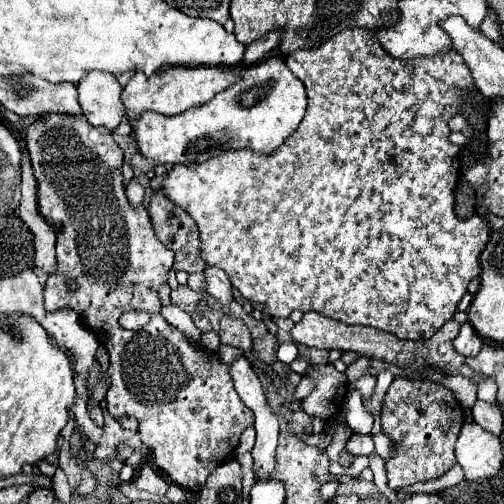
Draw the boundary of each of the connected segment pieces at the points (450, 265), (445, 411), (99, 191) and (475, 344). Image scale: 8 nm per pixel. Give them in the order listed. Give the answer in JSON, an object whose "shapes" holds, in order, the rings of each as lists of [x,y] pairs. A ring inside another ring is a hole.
{"shapes":[[[[352,28],[352,30],[338,32],[328,42],[324,42],[314,50],[296,50],[288,54],[284,62],[292,70],[292,74],[304,84],[308,94],[306,114],[300,126],[294,130],[294,134],[290,134],[284,140],[284,144],[276,148],[276,152],[272,154],[240,148],[240,150],[220,152],[208,162],[202,162],[196,166],[176,164],[168,172],[168,178],[164,180],[164,188],[162,188],[164,194],[196,220],[200,230],[200,258],[204,258],[208,266],[216,266],[224,270],[232,286],[238,288],[240,294],[252,304],[266,306],[270,316],[286,318],[294,310],[300,310],[300,312],[314,310],[318,314],[324,314],[344,324],[372,326],[372,328],[396,334],[402,340],[432,338],[434,332],[454,316],[462,296],[466,294],[468,282],[480,274],[480,252],[484,250],[490,238],[490,228],[484,218],[474,216],[468,220],[458,220],[454,212],[454,190],[460,176],[460,162],[458,162],[460,148],[448,142],[448,134],[450,134],[448,120],[454,114],[458,114],[460,96],[464,94],[464,90],[474,90],[472,76],[462,56],[454,50],[448,50],[430,58],[420,56],[412,60],[396,60],[378,46],[378,40],[372,38],[370,30]]],[[[396,376],[392,380],[382,404],[382,432],[386,432],[398,446],[396,456],[386,462],[388,484],[392,484],[392,490],[398,490],[416,482],[424,482],[427,479],[434,480],[450,470],[450,466],[456,460],[454,444],[464,424],[464,412],[460,408],[462,408],[460,402],[454,398],[450,390],[446,390],[438,382],[432,382],[426,376]]],[[[42,114],[40,120],[36,120],[34,124],[28,126],[28,132],[26,132],[26,148],[30,152],[30,160],[32,160],[32,168],[34,168],[34,176],[36,176],[36,182],[38,182],[38,210],[40,214],[44,216],[44,220],[54,228],[56,232],[56,272],[52,272],[48,276],[48,282],[46,282],[46,288],[44,288],[44,306],[48,312],[54,312],[54,310],[62,310],[62,308],[72,308],[80,320],[84,322],[86,328],[92,330],[92,334],[98,338],[98,342],[108,350],[110,354],[110,366],[108,366],[108,378],[110,378],[110,388],[108,388],[108,394],[106,394],[106,404],[108,404],[108,412],[114,416],[114,418],[120,418],[122,414],[128,414],[128,416],[134,416],[138,420],[138,434],[142,438],[142,442],[150,448],[152,456],[154,456],[154,464],[174,482],[178,484],[180,488],[188,490],[188,492],[194,492],[198,494],[204,484],[206,484],[206,478],[210,476],[210,472],[218,466],[218,464],[224,464],[228,458],[232,458],[236,446],[238,446],[238,440],[240,440],[240,434],[244,432],[244,428],[248,426],[254,426],[254,420],[252,420],[252,412],[240,402],[238,394],[236,394],[236,388],[232,384],[232,376],[228,372],[228,364],[224,364],[216,352],[210,352],[210,350],[204,350],[200,348],[198,344],[192,344],[178,328],[172,328],[172,324],[168,324],[162,316],[160,316],[160,298],[158,298],[158,288],[162,284],[166,284],[166,272],[172,268],[174,264],[174,252],[168,250],[154,234],[154,228],[150,224],[150,216],[148,216],[148,210],[146,208],[134,208],[130,206],[126,194],[124,194],[124,178],[122,178],[122,160],[124,160],[124,152],[122,148],[116,144],[116,140],[112,138],[112,132],[106,130],[106,128],[100,128],[100,126],[92,126],[88,124],[86,118],[74,118],[74,116],[68,116],[68,114]],[[70,282],[76,282],[76,290],[70,290]],[[132,310],[146,310],[152,314],[152,320],[146,324],[146,328],[138,330],[138,332],[130,332],[130,330],[124,330],[120,324],[118,324],[118,318],[124,314],[124,312],[132,312]]],[[[464,322],[460,328],[460,334],[454,340],[456,352],[462,356],[476,356],[480,352],[480,346],[482,346],[482,338],[474,332],[472,324]]]]}

